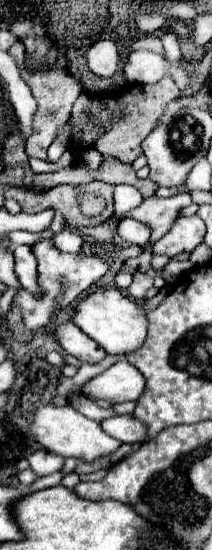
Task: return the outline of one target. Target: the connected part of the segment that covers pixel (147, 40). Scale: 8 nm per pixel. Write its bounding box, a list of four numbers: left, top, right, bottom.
[130,34,164,56]

